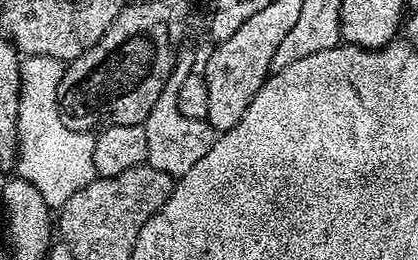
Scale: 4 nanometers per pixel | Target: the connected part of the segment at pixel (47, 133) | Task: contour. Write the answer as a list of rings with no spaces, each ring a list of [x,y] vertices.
[[[28,55],[21,60],[22,69],[22,93],[18,98],[18,157],[16,160],[16,171],[23,179],[34,184],[41,191],[44,200],[52,209],[61,209],[72,197],[72,193],[80,193],[80,189],[84,189],[96,177],[96,165],[92,161],[92,149],[94,148],[94,135],[90,131],[74,131],[70,128],[70,124],[62,117],[62,111],[58,108],[58,90],[60,89],[60,81],[64,77],[66,67],[63,60],[48,55]]]

